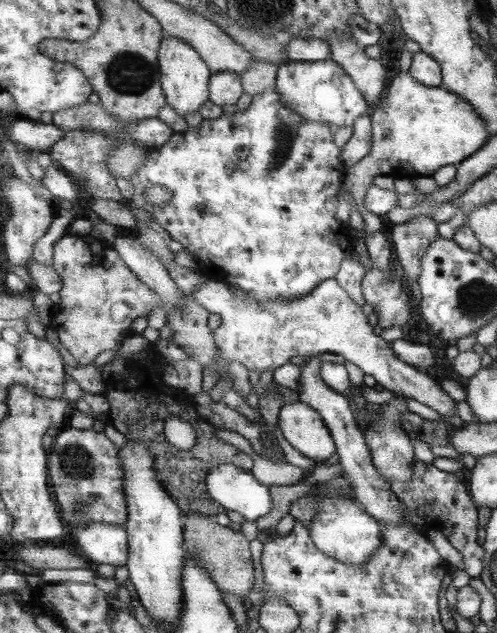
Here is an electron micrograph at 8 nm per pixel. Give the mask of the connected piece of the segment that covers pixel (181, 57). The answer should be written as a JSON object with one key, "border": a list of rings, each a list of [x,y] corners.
{"border":[[[167,36],[161,43],[159,53],[161,83],[168,104],[179,116],[198,113],[210,100],[210,81],[214,74],[205,60],[189,43],[179,38]]]}

